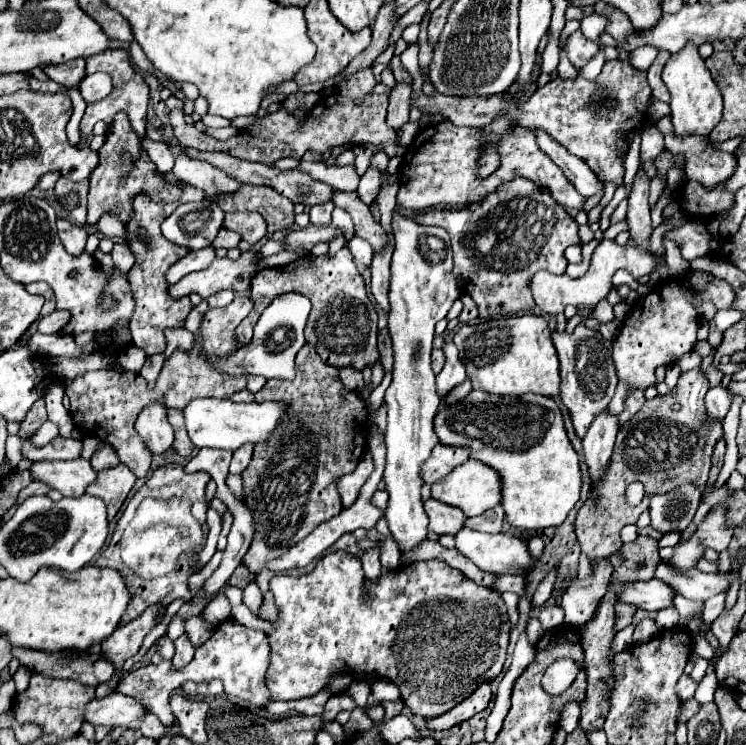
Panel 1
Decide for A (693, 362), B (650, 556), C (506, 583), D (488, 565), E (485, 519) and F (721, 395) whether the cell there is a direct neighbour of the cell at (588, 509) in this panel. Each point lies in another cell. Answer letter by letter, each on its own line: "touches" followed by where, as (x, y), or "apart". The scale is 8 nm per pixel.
A: touches (690, 370)
B: touches (614, 552)
C: apart
D: apart
E: apart
F: touches (705, 409)

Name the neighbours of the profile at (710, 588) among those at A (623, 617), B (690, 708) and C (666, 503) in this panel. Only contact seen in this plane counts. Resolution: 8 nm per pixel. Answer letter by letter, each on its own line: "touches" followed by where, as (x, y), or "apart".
A: apart
B: apart
C: apart

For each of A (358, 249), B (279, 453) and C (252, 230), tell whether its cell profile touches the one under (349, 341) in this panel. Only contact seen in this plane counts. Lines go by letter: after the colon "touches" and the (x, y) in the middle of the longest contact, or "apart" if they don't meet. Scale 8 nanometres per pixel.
A: touches (351, 255)
B: touches (320, 356)
C: apart

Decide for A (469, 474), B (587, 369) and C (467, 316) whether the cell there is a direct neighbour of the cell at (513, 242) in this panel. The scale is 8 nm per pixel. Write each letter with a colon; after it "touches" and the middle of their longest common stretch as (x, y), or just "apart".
A: apart
B: apart
C: touches (474, 302)

